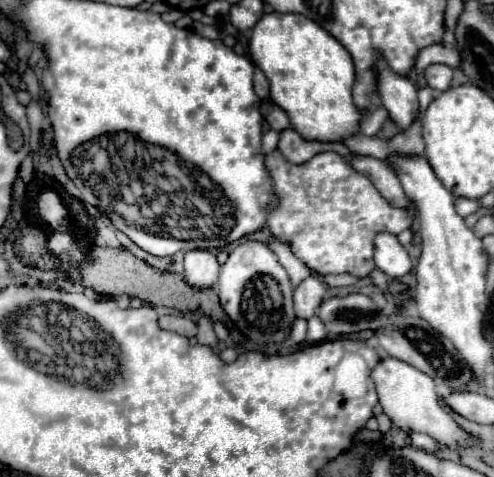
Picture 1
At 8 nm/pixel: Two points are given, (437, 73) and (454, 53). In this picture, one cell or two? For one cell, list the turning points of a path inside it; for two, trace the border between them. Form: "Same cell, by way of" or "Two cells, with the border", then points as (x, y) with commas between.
Two cells, with the border (428, 85), (427, 80), (424, 76), (424, 72), (430, 66), (432, 66), (432, 64), (445, 64), (446, 66), (450, 66), (450, 68), (456, 70)

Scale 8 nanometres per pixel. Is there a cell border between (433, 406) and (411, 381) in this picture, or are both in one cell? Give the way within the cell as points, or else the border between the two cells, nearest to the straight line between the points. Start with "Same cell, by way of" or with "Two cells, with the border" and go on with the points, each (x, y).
Same cell, by way of (417, 397)

